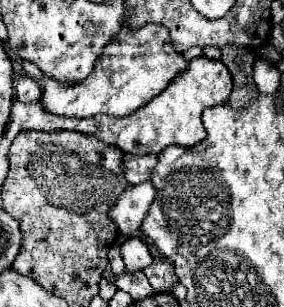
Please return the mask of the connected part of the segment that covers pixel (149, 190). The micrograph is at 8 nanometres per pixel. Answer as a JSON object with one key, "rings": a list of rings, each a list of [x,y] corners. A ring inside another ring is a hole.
{"rings":[[[145,181],[141,185],[129,187],[117,199],[117,203],[109,211],[109,217],[117,223],[123,235],[131,235],[141,227],[141,221],[145,219],[145,213],[149,213],[153,197],[155,197],[155,187],[151,181]]]}

